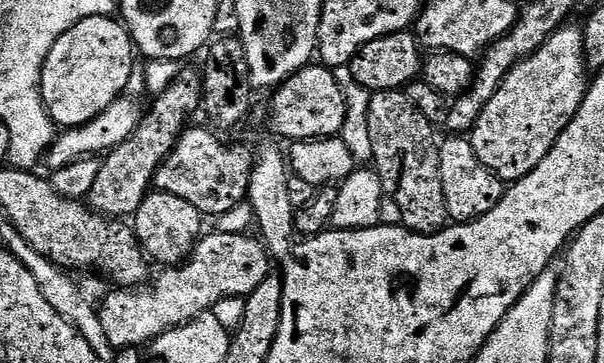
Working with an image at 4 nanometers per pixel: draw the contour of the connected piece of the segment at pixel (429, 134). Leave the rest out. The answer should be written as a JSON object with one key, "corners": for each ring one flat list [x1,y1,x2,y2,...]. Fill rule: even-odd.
{"corners":[[380,89,370,94,371,102,367,105,367,137,371,140,371,157,375,160,375,169,379,172,378,184,381,186,384,194,393,199,393,203,397,203,397,208,401,211,401,219,403,220,402,228,411,229,415,233,437,233,440,229,448,224,449,218,447,208,445,207,445,191,441,187,441,175,439,174,439,150,433,130,433,122,425,115,421,115,418,107,409,100,406,92,398,89]]}

